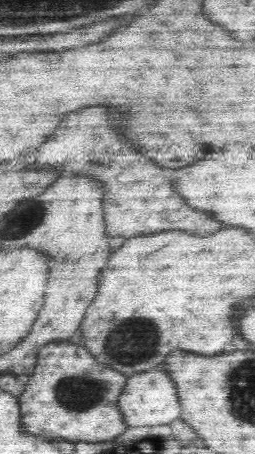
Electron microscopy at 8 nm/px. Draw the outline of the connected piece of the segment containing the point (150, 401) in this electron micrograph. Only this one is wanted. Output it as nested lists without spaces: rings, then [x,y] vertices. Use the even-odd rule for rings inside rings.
[[[153,369],[127,378],[122,393],[118,397],[116,408],[123,418],[124,426],[128,428],[156,429],[158,425],[170,426],[180,418],[180,402],[176,395],[176,388],[168,375],[162,370]]]

